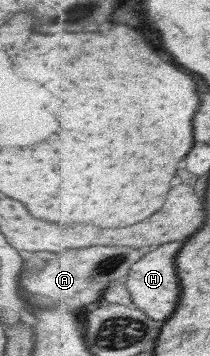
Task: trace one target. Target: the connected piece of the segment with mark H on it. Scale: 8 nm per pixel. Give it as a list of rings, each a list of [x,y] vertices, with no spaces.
[[[173,241],[169,245],[163,244],[156,247],[139,263],[136,263],[127,276],[127,285],[137,307],[146,311],[153,319],[159,319],[159,321],[171,319],[175,309],[179,307],[183,287],[181,287],[181,279],[179,279],[179,271],[177,271],[177,257],[183,247],[185,247],[185,241]]]

